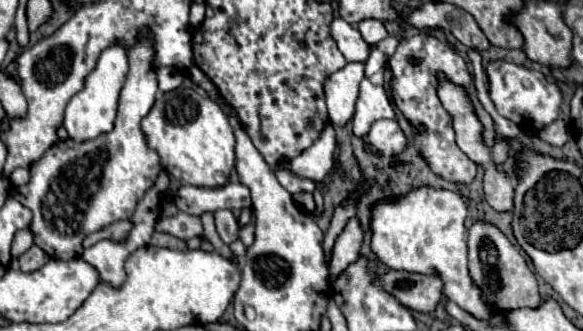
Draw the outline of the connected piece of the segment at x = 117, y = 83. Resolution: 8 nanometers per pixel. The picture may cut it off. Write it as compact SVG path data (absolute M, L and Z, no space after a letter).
M116 42L112 46L108 46L100 58L96 68L86 76L84 88L72 96L72 100L66 106L64 112L64 128L68 132L68 136L76 142L84 142L84 140L92 140L100 134L106 134L114 128L114 120L116 120L116 108L118 108L118 96L120 90L124 86L128 74L128 60L126 60L126 48Z

